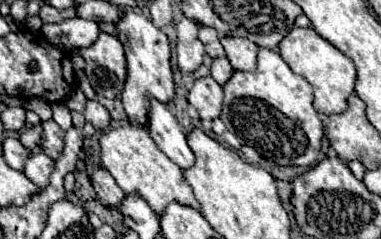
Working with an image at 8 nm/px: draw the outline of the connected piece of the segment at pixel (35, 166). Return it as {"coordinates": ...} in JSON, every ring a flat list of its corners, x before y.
{"coordinates":[[40,143,38,147,40,148,40,152,37,153,37,155,31,155,31,157,25,161,23,173,25,173,25,177,27,177,31,183,35,183,37,187,45,187,47,181,49,181,49,173,51,173,51,169,53,169,55,161,49,159,49,157,43,153]]}

